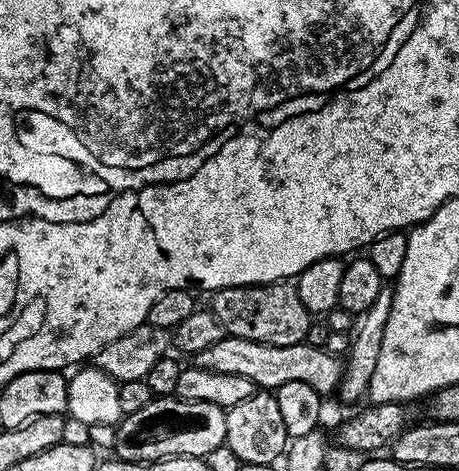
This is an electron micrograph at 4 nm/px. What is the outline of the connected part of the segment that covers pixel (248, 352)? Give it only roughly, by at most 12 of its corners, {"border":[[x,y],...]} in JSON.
{"border":[[228,334],[192,353],[196,367],[261,390],[307,382],[338,391],[342,361],[304,342],[271,346]]}

